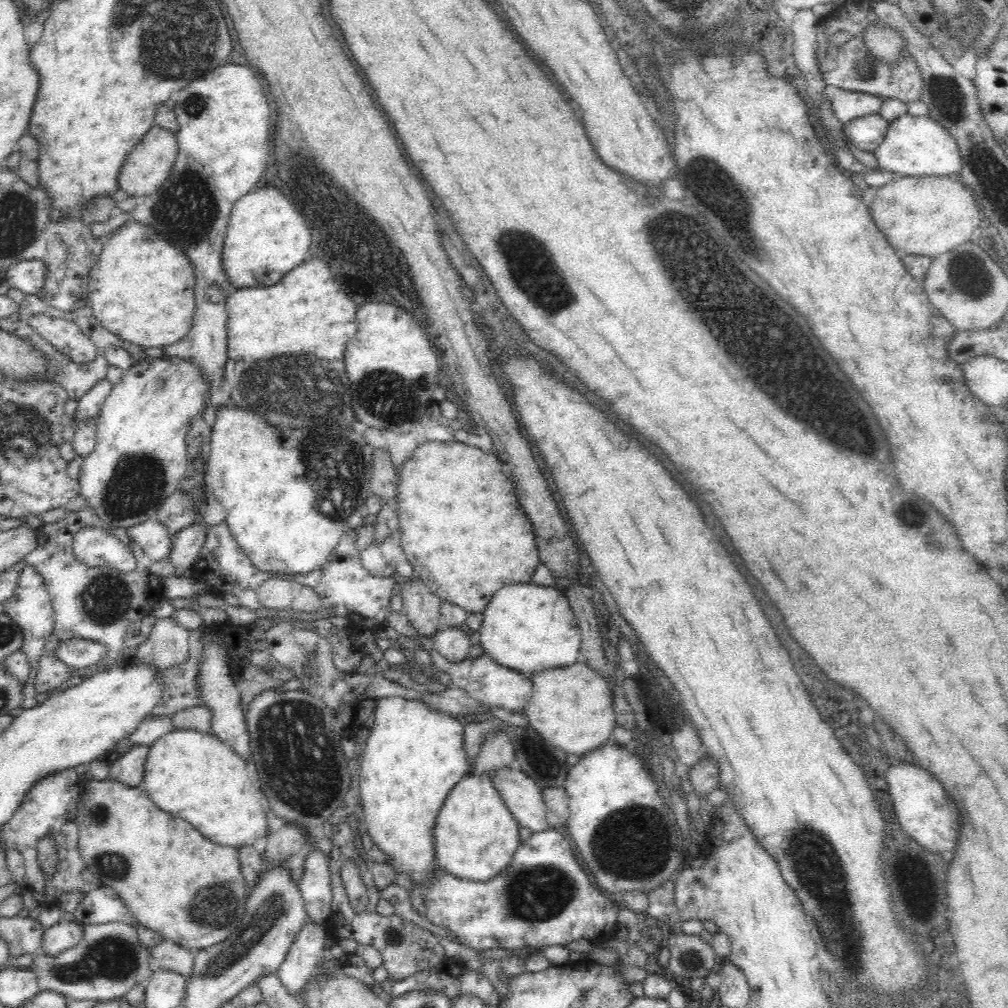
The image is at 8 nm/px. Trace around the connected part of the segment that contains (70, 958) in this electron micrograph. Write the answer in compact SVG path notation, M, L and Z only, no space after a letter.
M120 922L86 925L86 934L78 944L60 952L42 950L31 957L32 964L25 968L36 977L39 990L55 990L74 1000L121 998L137 983L145 985L152 971L148 951L138 941L135 928Z

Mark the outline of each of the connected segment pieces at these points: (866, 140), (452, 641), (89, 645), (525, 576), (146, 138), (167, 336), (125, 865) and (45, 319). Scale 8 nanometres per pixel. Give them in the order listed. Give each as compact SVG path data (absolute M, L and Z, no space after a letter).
M879 112L864 114L849 120L844 124L844 133L849 142L860 150L872 151L886 134L888 120Z
M443 627L432 639L432 646L450 663L462 662L469 657L469 631L466 628Z
M70 639L62 641L57 648L57 657L68 666L82 669L103 660L106 645L88 639Z
M456 440L451 442L424 442L420 444L400 466L398 466L398 480L396 480L396 515L398 515L400 533L400 547L408 562L414 567L415 574L421 582L441 600L447 600L462 606L469 613L481 612L484 610L488 600L504 584L514 583L515 581L530 581L531 574L536 568L539 560L536 539L532 534L530 521L523 511L519 498L515 493L515 482L512 477L506 476L502 470L503 460L494 452L486 452L480 448L468 445Z
M153 123L145 132L142 140L128 153L126 162L119 174L119 186L126 191L128 195L134 195L141 198L144 194L150 194L160 182L166 180L176 155L178 154L179 144L176 131L158 126Z
M128 224L105 239L98 264L90 271L89 301L98 323L138 348L180 344L193 327L195 276L191 262L154 229Z
M105 779L104 781L88 780L84 784L84 796L80 800L82 804L78 804L78 827L79 827L79 848L86 865L90 867L93 872L102 882L107 883L124 901L127 910L134 916L134 919L142 926L160 934L163 938L168 938L178 946L189 950L190 952L197 952L199 950L220 944L226 940L238 927L241 926L241 921L245 912L245 900L248 890L246 879L241 871L241 863L239 862L238 850L236 847L218 844L206 838L200 831L198 831L192 824L188 823L182 818L172 818L170 814L163 812L160 808L154 805L150 800L148 794L142 787L129 788L119 782Z
M39 313L29 319L29 326L51 343L54 351L64 353L72 351L72 359L76 361L92 361L97 355L92 342L86 339L74 322Z

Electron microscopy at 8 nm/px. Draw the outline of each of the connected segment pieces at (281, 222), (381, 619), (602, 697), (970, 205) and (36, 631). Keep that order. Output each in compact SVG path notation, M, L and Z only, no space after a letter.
M274 188L244 194L234 204L227 228L220 267L232 290L272 286L308 256L310 230L288 198Z
M348 531L338 543L336 550L329 556L328 562L307 575L281 574L285 580L294 580L316 591L323 600L320 618L342 616L359 629L377 629L385 624L386 610L390 599L400 594L401 586L394 577L381 577L370 574L361 563L356 549L356 532Z
M582 658L566 666L550 666L530 674L532 696L525 706L530 726L550 744L567 754L584 752L609 741L617 724L615 694L610 680Z
M950 174L896 175L890 182L877 189L869 209L873 221L897 251L932 257L948 252L954 246L966 242L974 229L980 226L981 221L980 205L975 197L974 189L960 180L958 175Z
M26 565L20 570L17 579L17 586L14 590L14 594L8 598L7 601L2 603L3 612L6 613L14 623L18 624L20 631L22 631L22 652L26 654L28 659L28 676L26 680L20 683L22 691L22 702L20 702L20 708L34 708L38 704L42 704L48 698L46 694L38 692L34 688L35 676L39 667L40 655L44 650L46 641L52 636L53 628L55 624L55 612L53 604L43 576L30 565Z

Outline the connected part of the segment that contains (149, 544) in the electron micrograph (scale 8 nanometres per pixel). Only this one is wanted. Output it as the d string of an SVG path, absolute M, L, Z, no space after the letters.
M156 519L126 528L125 534L130 538L130 546L138 545L151 561L167 559L173 536Z

